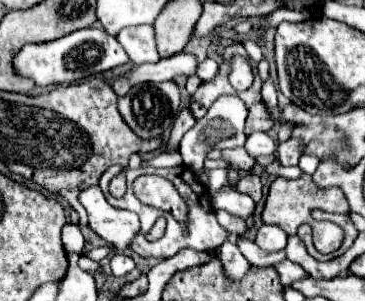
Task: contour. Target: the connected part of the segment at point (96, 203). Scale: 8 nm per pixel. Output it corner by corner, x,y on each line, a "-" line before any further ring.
97,185
81,191
79,201
89,213
89,227
99,237
111,243
117,251
125,251
131,247
133,239
141,229
135,213
111,207

